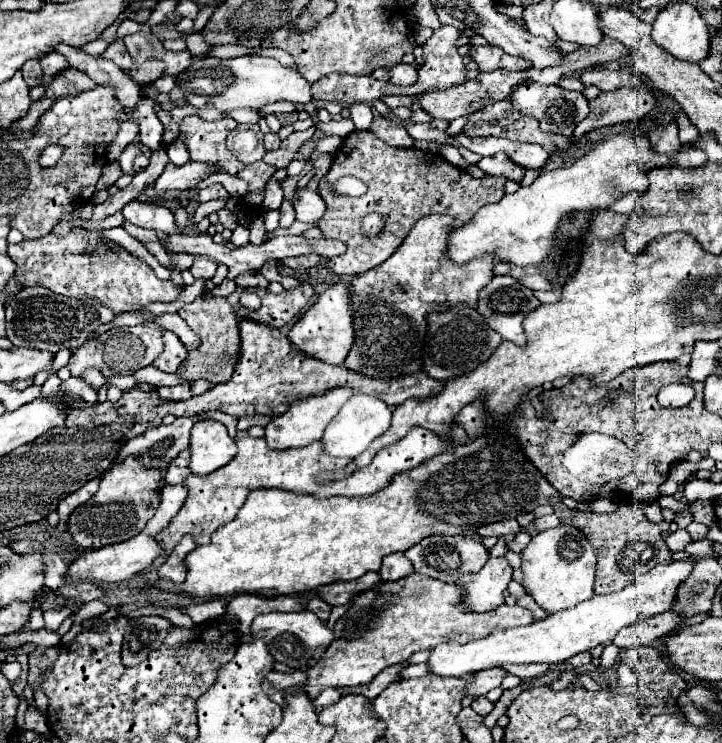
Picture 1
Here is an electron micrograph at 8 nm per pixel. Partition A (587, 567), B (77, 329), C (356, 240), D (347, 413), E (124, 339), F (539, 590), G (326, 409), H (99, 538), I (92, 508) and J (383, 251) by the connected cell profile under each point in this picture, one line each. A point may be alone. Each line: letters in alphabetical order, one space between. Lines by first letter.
A F
B
C J
D
E
G
H I

